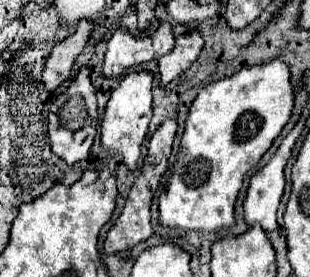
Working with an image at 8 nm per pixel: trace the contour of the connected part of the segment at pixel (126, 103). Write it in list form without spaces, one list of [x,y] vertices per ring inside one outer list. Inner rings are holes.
[[[147,71],[139,73],[127,73],[119,87],[111,93],[111,99],[107,101],[103,123],[101,123],[101,145],[103,149],[111,149],[123,157],[123,165],[127,169],[135,169],[139,155],[141,155],[141,143],[147,135],[149,121],[151,121],[151,83],[153,75]]]

